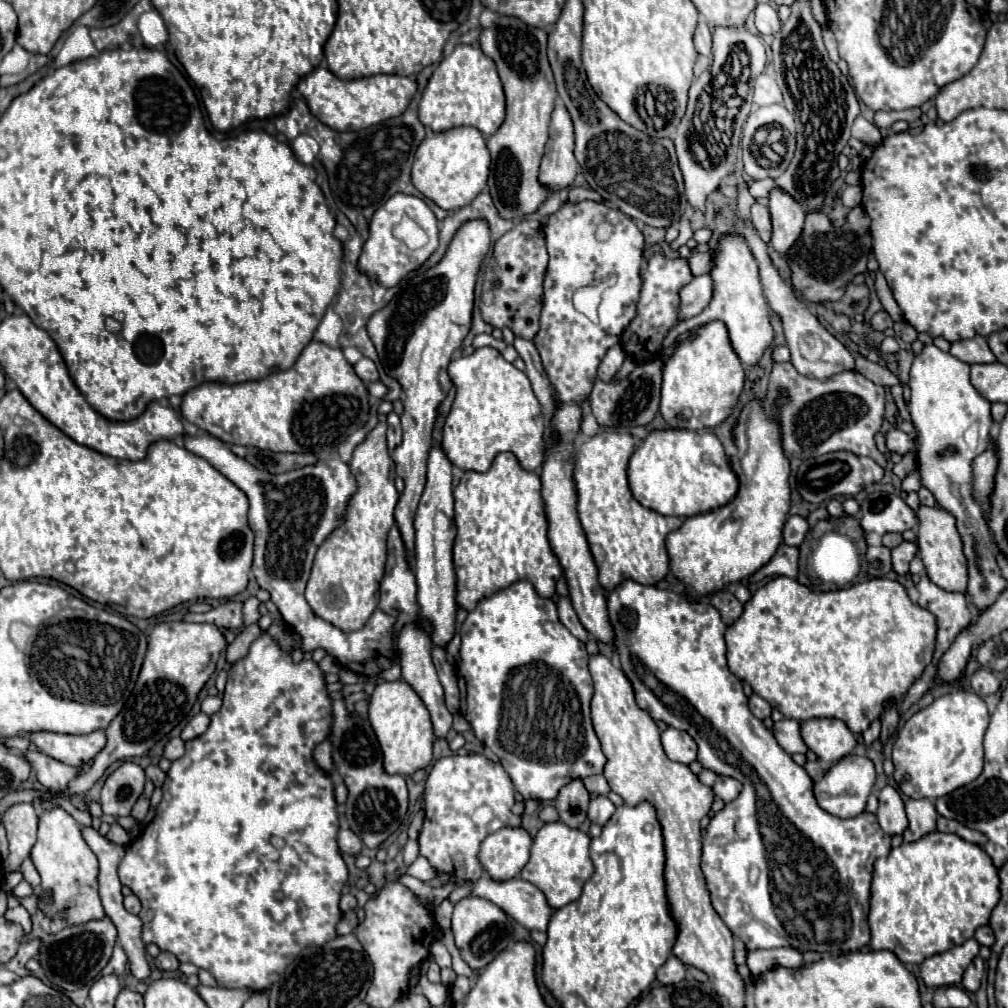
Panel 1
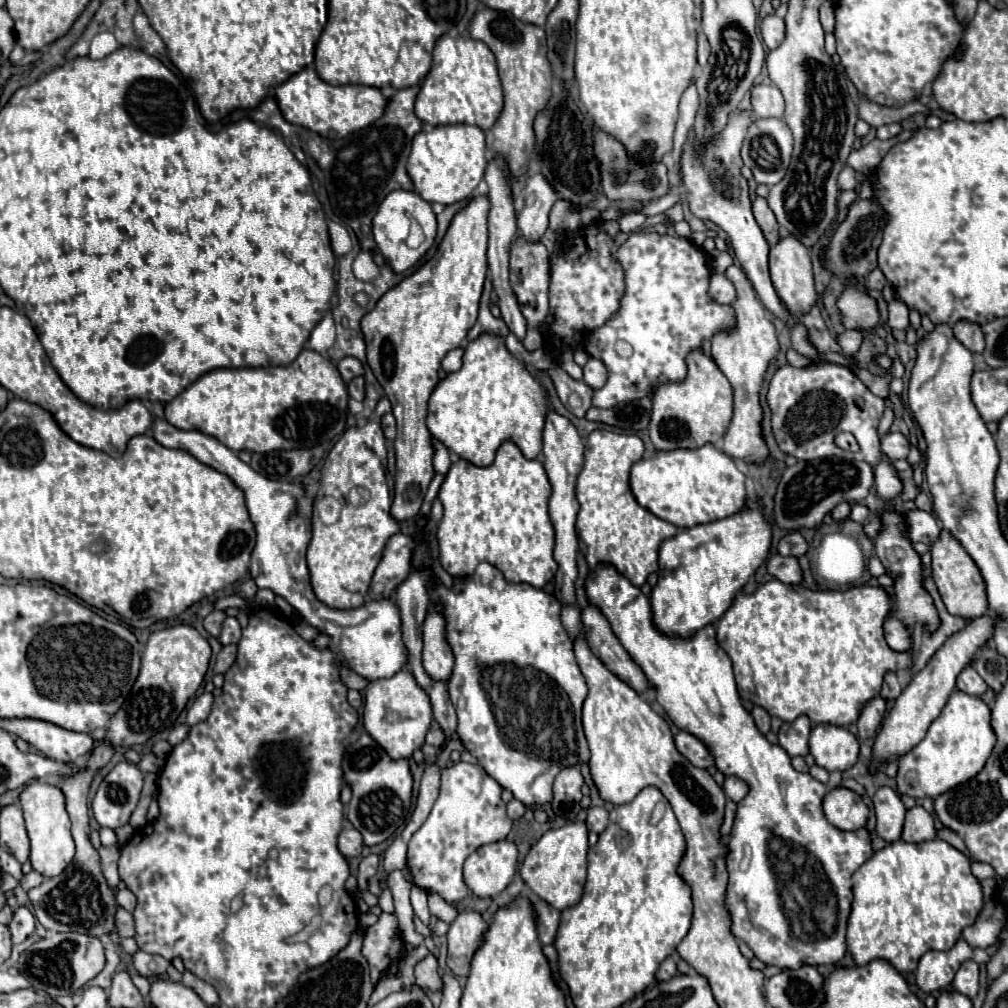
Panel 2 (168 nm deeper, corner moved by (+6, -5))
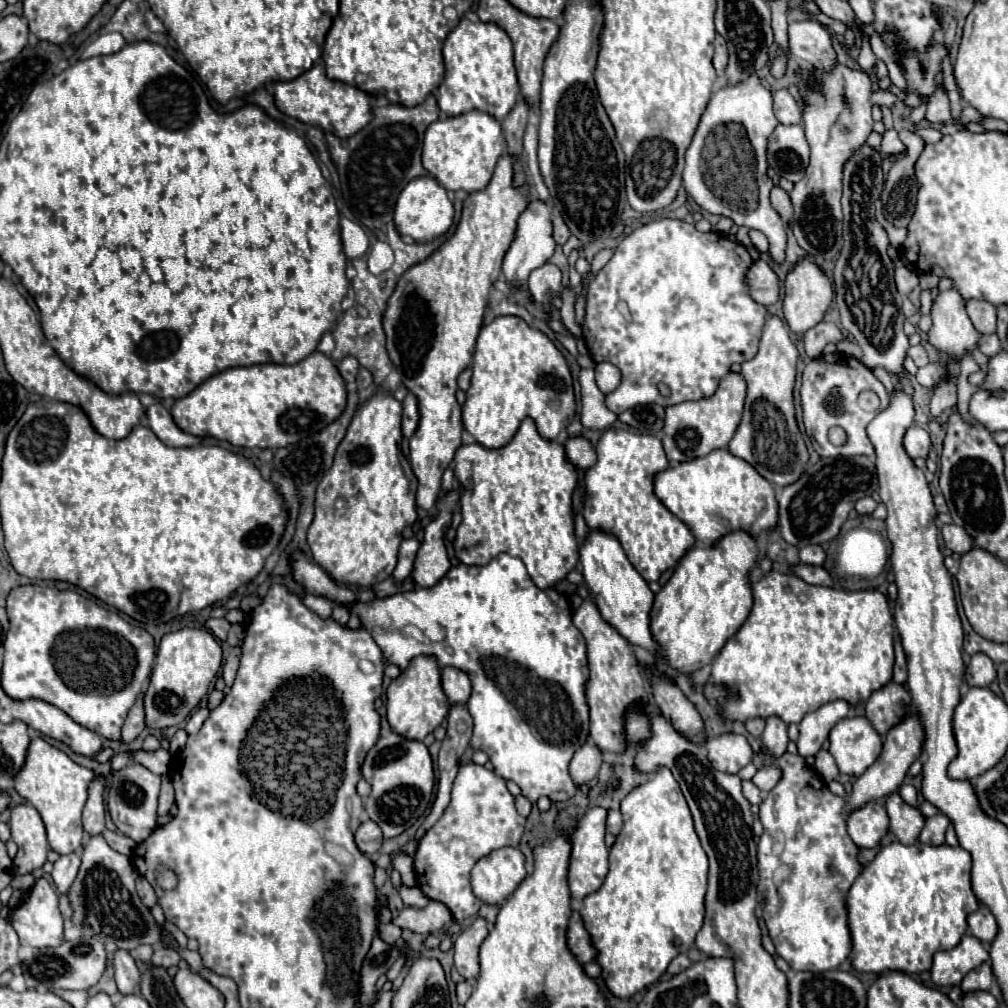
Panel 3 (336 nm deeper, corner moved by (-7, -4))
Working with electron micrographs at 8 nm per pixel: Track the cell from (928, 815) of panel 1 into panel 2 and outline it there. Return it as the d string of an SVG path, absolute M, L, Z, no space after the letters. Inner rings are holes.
M913 807L907 811L905 827L903 827L903 841L919 843L919 841L929 841L935 839L935 827L933 827L933 817L927 813L923 807Z

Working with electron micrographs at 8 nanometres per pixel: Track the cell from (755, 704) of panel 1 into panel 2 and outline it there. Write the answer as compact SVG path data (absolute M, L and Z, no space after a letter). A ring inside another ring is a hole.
M753 707L751 715L753 715L753 721L755 721L757 729L759 729L763 735L767 735L767 733L769 733L769 727L771 727L771 715L769 715L765 709L761 709L761 707Z

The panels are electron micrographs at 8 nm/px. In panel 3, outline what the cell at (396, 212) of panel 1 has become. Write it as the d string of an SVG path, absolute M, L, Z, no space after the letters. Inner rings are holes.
M430 176L412 180L400 192L394 208L394 224L400 236L410 236L414 242L432 242L438 236L446 234L454 220L454 206L448 200L448 192Z

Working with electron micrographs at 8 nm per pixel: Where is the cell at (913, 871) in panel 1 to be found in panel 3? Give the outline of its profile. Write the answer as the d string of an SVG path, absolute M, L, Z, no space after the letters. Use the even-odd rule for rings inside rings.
M892 842L892 844L884 846L870 864L864 866L862 874L848 890L848 926L850 926L850 934L852 934L852 966L858 972L876 972L876 974L882 974L888 970L902 970L908 974L918 974L918 972L930 970L934 952L954 948L968 930L968 914L976 912L976 910L978 910L978 898L974 896L974 892L970 888L970 854L962 846L948 846L948 844L930 846L930 844L922 844L922 842L914 842L914 844L906 846L900 842Z

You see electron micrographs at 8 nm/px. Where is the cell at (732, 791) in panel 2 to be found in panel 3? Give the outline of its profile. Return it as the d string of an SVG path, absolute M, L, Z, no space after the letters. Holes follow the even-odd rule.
M764 766L764 768L760 768L760 770L756 772L756 776L752 778L752 782L760 788L762 794L770 792L770 790L778 784L778 780L780 780L780 772L778 772L778 768L774 768L774 766Z

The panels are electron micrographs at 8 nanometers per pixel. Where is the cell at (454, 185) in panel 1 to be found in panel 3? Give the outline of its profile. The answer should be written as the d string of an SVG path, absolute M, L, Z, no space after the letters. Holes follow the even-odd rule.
M472 110L446 120L436 120L434 124L428 126L424 136L422 166L448 192L464 190L472 194L488 186L496 160L502 156L504 146L506 140L500 132L500 124L490 114Z

